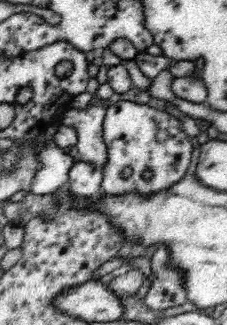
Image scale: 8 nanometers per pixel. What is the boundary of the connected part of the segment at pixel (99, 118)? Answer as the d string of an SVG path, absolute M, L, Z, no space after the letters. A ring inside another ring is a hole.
M89 104L86 108L68 108L62 117L62 125L76 132L77 141L72 151L77 158L100 168L106 158L102 138L104 115L105 107Z

